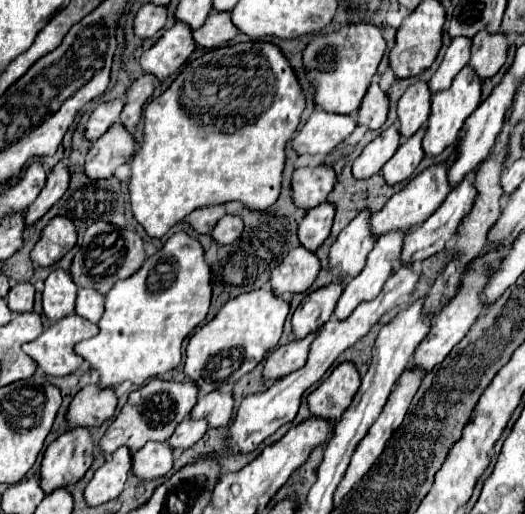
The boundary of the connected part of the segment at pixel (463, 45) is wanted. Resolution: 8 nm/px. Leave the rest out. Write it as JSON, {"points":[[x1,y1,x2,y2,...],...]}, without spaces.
{"points":[[454,37,452,39,452,45,448,47,448,51,444,55,444,61,440,63,434,77,428,81,432,93,450,87,456,73,470,61,470,49,472,49,472,39,470,37]]}

